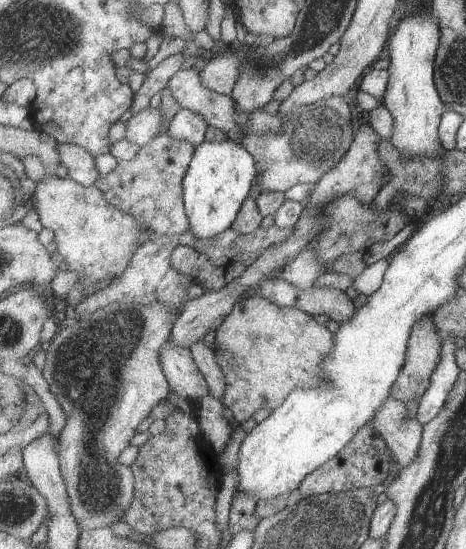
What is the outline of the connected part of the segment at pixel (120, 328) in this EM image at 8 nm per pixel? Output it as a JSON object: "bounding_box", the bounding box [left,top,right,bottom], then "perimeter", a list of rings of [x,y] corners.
{"bounding_box":[42,302,177,531],"perimeter":[[[154,302],[152,306],[110,304],[88,318],[72,321],[65,329],[58,329],[44,353],[46,364],[42,374],[67,420],[58,439],[58,451],[72,510],[82,531],[116,529],[124,512],[134,502],[135,474],[131,466],[120,462],[120,456],[131,447],[138,424],[170,394],[171,383],[164,374],[160,350],[171,338],[177,316],[162,302]]]}

